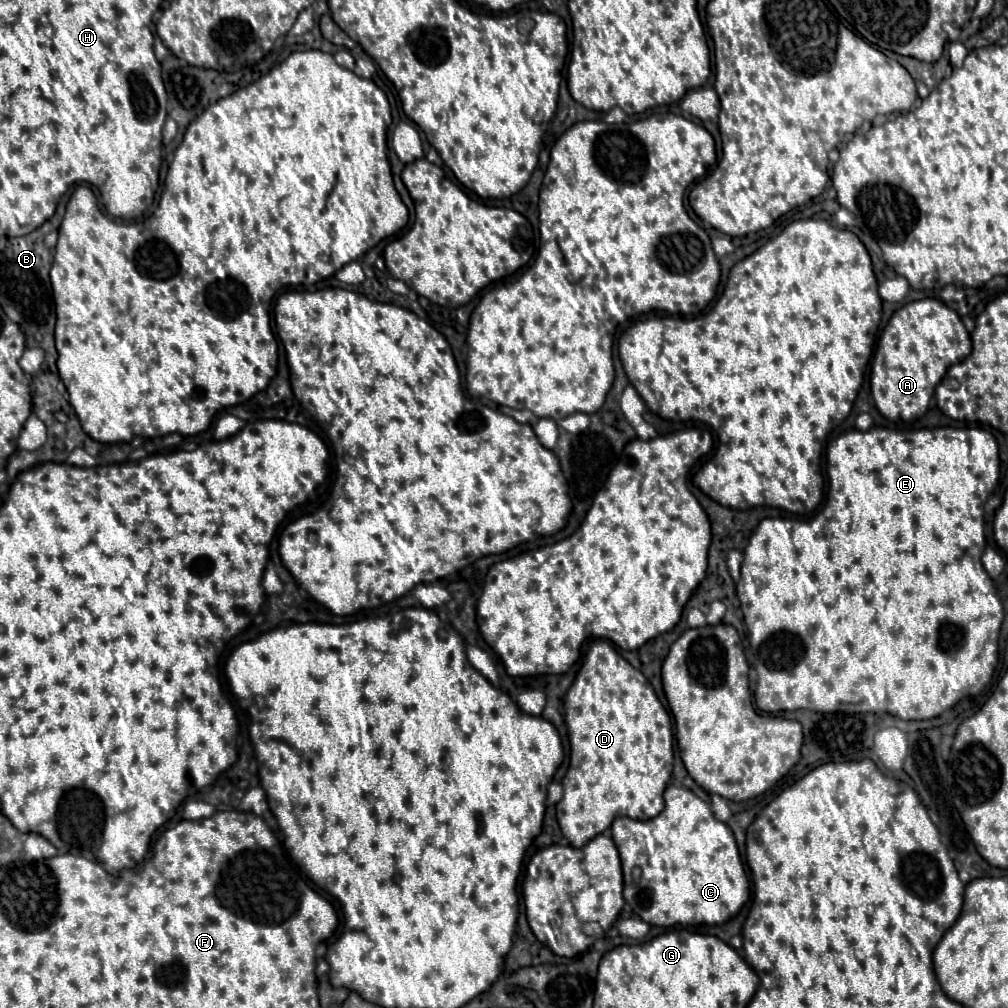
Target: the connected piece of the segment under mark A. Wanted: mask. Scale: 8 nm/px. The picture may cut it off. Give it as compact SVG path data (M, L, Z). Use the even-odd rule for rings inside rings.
M940 299L912 301L900 307L884 327L872 365L870 387L878 411L894 423L914 423L928 411L936 385L954 363L972 351L970 335L956 315Z

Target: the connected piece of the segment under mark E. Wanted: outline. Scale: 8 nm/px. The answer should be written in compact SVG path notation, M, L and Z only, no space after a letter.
M872 427L868 431L852 431L846 435L840 435L838 439L830 441L828 449L826 449L826 471L828 471L828 497L826 497L826 505L818 511L818 515L810 521L796 521L796 519L764 519L756 533L750 537L750 543L744 551L744 563L742 563L742 577L736 583L736 591L738 591L738 599L740 599L740 609L744 613L744 623L748 627L748 639L750 639L750 651L752 651L752 665L758 671L758 687L754 693L756 699L756 707L764 713L778 713L778 711L796 711L796 709L808 709L808 711L816 711L816 713L838 713L855 715L864 713L876 713L876 711L886 711L894 717L900 717L904 721L926 721L926 719L934 719L940 713L952 709L956 703L968 699L968 697L976 697L980 695L988 683L992 681L994 669L998 665L998 635L1000 635L1000 625L1004 619L1004 609L1002 603L994 591L994 583L988 577L984 565L982 565L982 553L986 549L986 541L984 541L984 503L988 501L990 493L994 491L996 483L998 483L998 475L1000 475L1000 459L998 459L998 445L992 433L988 433L986 429L980 427L938 427L938 429L924 429L924 431L894 431L894 429L880 429L880 427Z

